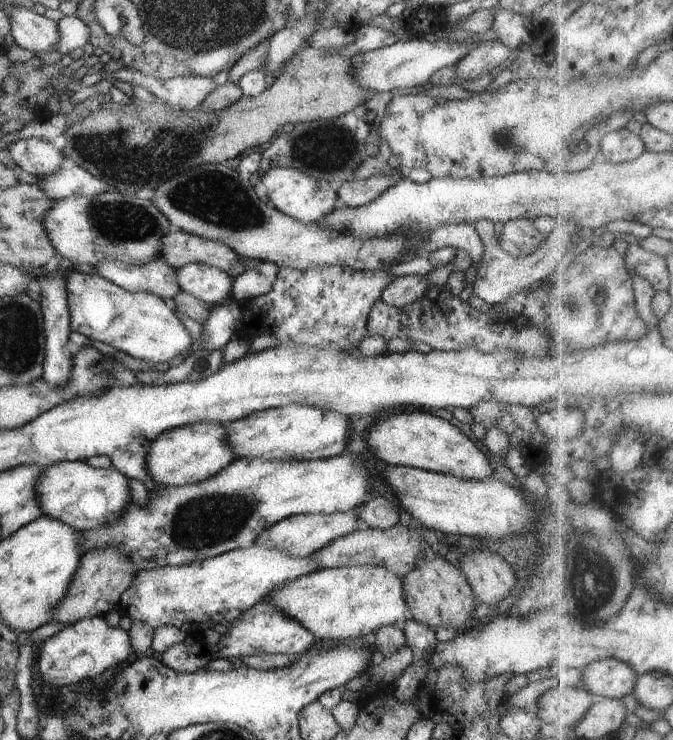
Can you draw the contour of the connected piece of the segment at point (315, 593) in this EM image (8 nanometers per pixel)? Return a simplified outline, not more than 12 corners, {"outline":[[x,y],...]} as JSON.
{"outline":[[316,569],[266,602],[319,641],[402,628],[404,580]]}

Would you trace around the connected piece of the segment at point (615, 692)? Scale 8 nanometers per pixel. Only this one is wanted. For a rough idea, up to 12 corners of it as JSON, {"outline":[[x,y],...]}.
{"outline":[[618,658],[594,662],[582,685],[600,698],[636,692],[635,667]]}

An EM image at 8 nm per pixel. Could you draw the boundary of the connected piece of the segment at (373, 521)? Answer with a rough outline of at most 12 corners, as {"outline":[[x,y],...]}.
{"outline":[[386,498],[358,507],[361,524],[387,529],[400,522],[401,507]]}

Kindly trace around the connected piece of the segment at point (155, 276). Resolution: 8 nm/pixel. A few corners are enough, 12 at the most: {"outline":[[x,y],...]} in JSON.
{"outline":[[100,261],[96,274],[128,292],[165,299],[182,291],[177,269]]}

